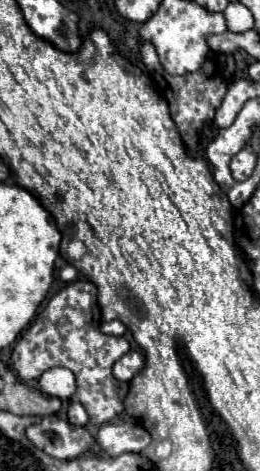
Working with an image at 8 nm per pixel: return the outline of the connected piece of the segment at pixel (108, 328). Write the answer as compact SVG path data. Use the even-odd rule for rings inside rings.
M112 320L102 324L102 332L110 334L110 336L124 336L126 334L126 326L120 320Z

